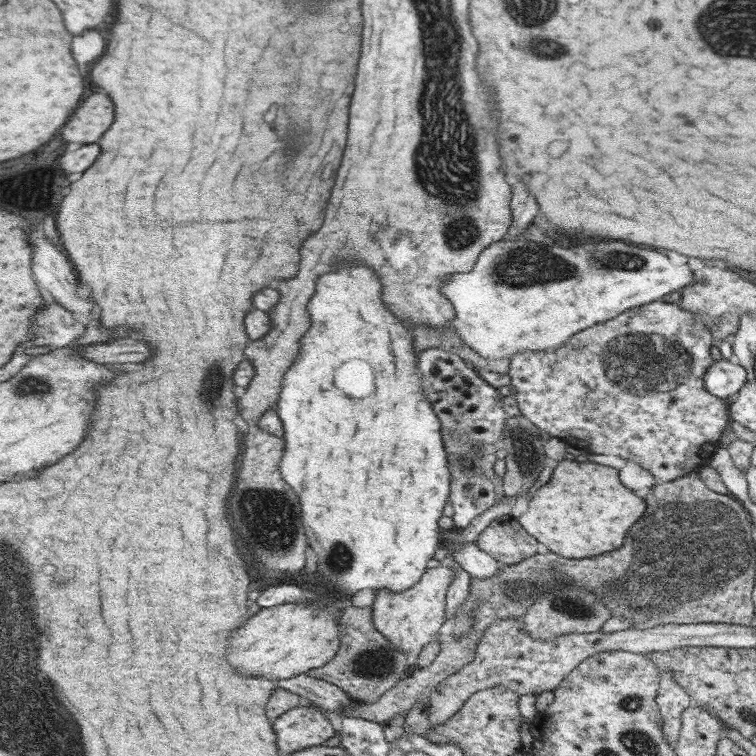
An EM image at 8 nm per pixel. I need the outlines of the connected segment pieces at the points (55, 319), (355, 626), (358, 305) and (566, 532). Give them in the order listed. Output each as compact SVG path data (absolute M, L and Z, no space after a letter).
M45 298L45 314L39 314L35 318L33 332L37 334L37 340L41 340L42 346L50 349L62 349L73 345L81 334L86 332L86 327L75 320L75 316L67 307L64 307L54 298Z
M372 607L343 608L339 620L340 648L331 661L320 669L309 672L313 678L322 678L325 682L338 686L351 699L362 703L377 701L389 689L394 688L401 676L405 676L405 654L390 643L378 630L375 630Z
M361 262L341 264L339 268L331 268L327 276L319 280L319 290L315 298L311 300L313 326L307 332L307 338L303 338L301 358L297 358L297 362L286 373L276 404L285 426L285 440L287 440L287 452L285 452L282 466L283 476L287 478L287 482L291 482L295 490L299 490L299 496L303 498L303 522L307 526L307 534L311 534L311 546L319 554L319 574L323 578L323 584L343 594L353 594L363 588L403 592L414 586L425 572L427 560L433 556L433 552L439 546L441 532L437 526L437 518L441 516L445 498L449 494L449 472L445 466L447 462L445 462L445 452L443 452L441 434L439 434L439 419L432 411L431 403L420 385L421 375L415 366L417 358L413 354L411 336L407 328L403 328L399 318L395 318L389 310L385 310L385 304L381 302L379 292L381 292L379 278L375 276L371 268L367 268Z
M559 461L552 470L551 478L545 486L535 491L527 503L527 510L516 518L518 524L531 537L547 546L549 552L561 554L566 559L582 559L597 556L601 552L611 552L625 542L625 532L646 510L646 501L637 498L617 480L618 470L610 466L578 461Z

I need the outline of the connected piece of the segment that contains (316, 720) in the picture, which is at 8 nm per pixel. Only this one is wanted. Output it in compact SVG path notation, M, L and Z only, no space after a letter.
M317 706L290 710L273 722L278 747L284 755L311 746L321 746L336 733Z

